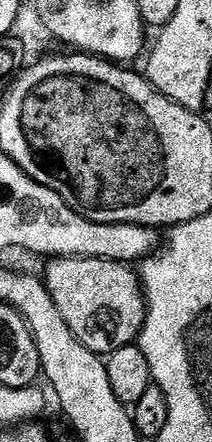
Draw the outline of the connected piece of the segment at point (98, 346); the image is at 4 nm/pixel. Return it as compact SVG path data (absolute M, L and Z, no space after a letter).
M54 258L48 265L43 273L47 292L67 320L67 328L91 352L108 356L140 339L145 326L145 292L132 265L102 258Z

